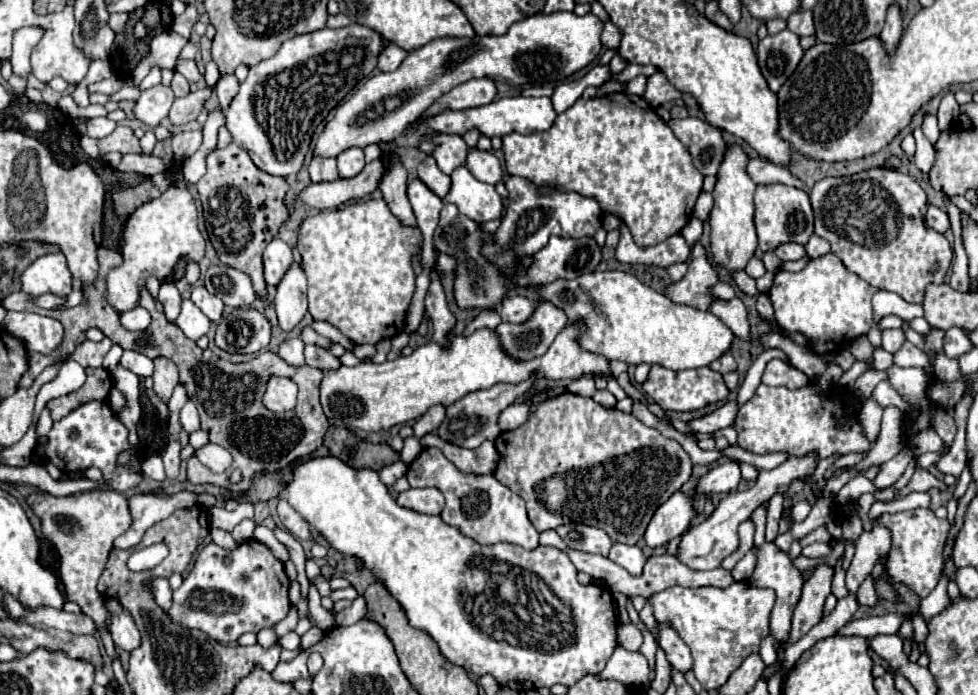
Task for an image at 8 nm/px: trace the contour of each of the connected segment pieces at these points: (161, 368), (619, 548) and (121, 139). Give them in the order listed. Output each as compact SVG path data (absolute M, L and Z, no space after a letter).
M156 356L154 358L154 392L160 396L160 400L168 402L168 398L172 396L174 386L178 384L178 368L172 360L164 358L164 356Z
M614 544L608 558L618 566L626 568L632 576L640 576L646 564L646 556L642 554L642 550L638 546L626 546L626 544Z
M118 124L116 130L114 130L110 136L102 138L102 140L98 142L98 148L100 148L100 154L106 154L106 152L138 154L138 152L140 152L140 148L138 148L138 138L134 136L132 128L122 126L122 124Z

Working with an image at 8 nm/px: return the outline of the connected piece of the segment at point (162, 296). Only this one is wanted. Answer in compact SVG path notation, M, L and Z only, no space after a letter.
M162 282L160 290L158 290L158 300L164 304L164 314L168 320L176 320L178 312L180 312L180 302L182 296L176 288L176 282Z

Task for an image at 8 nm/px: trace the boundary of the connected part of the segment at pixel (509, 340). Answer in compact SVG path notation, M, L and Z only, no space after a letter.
M542 302L526 324L518 326L502 322L496 328L496 334L500 338L502 350L512 360L528 362L532 358L542 356L566 324L566 314L560 308Z

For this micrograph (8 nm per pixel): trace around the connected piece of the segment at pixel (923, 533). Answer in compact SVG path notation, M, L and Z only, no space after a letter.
M916 508L898 514L882 514L880 524L892 530L892 548L886 560L888 574L898 582L908 584L920 598L926 598L942 574L942 548L950 530L950 522L936 518L928 508Z

